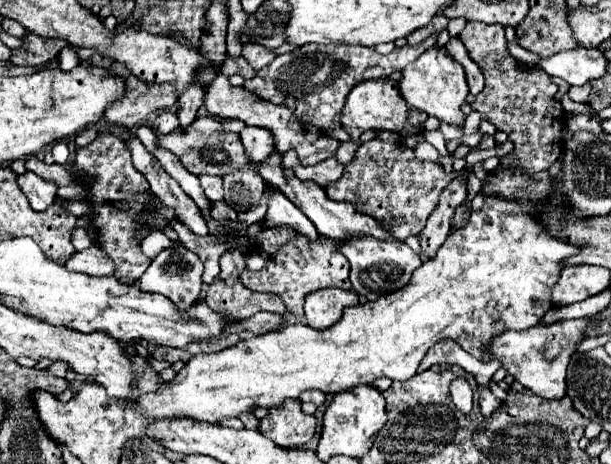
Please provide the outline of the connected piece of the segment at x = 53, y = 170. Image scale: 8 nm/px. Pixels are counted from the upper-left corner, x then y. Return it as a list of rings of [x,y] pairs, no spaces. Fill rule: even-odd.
[[[30,156],[28,160],[26,160],[26,170],[32,170],[32,172],[36,172],[40,178],[44,178],[44,180],[52,180],[52,182],[56,182],[56,186],[68,186],[70,182],[72,182],[72,176],[70,176],[70,172],[66,172],[64,170],[64,166],[60,166],[60,164],[46,164],[46,162],[42,162],[42,160],[38,160],[36,156]]]

